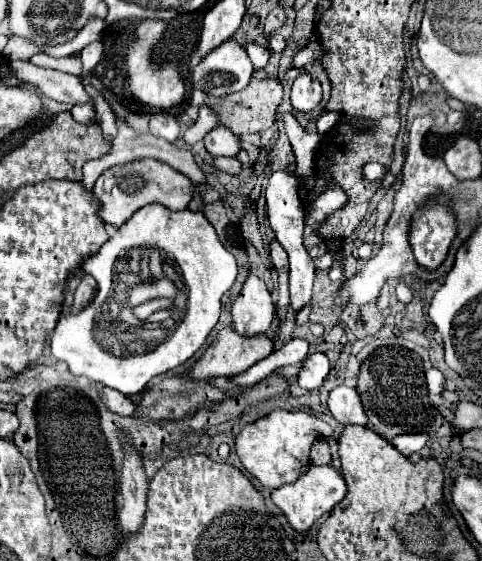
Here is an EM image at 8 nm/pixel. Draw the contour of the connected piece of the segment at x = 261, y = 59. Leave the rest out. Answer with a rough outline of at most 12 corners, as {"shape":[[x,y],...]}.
{"shape":[[246,44],[254,70],[268,64],[270,54],[264,46]]}

